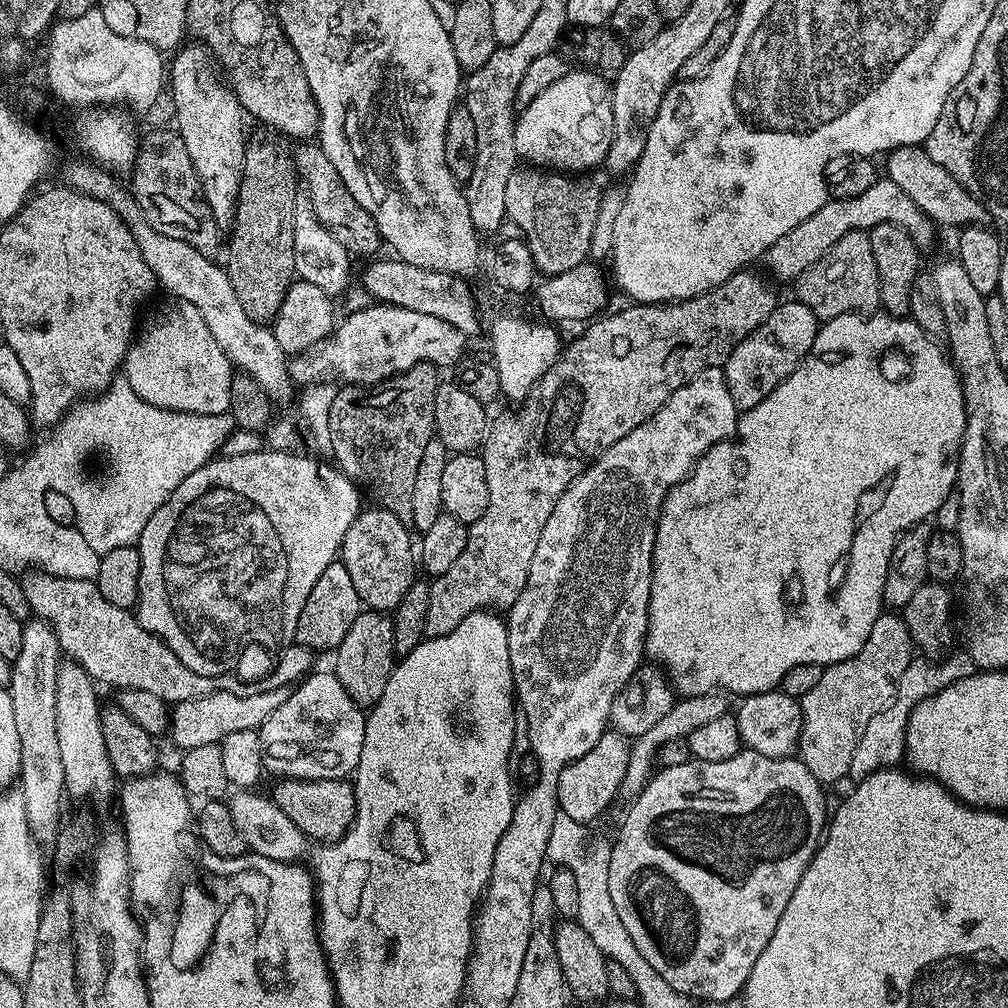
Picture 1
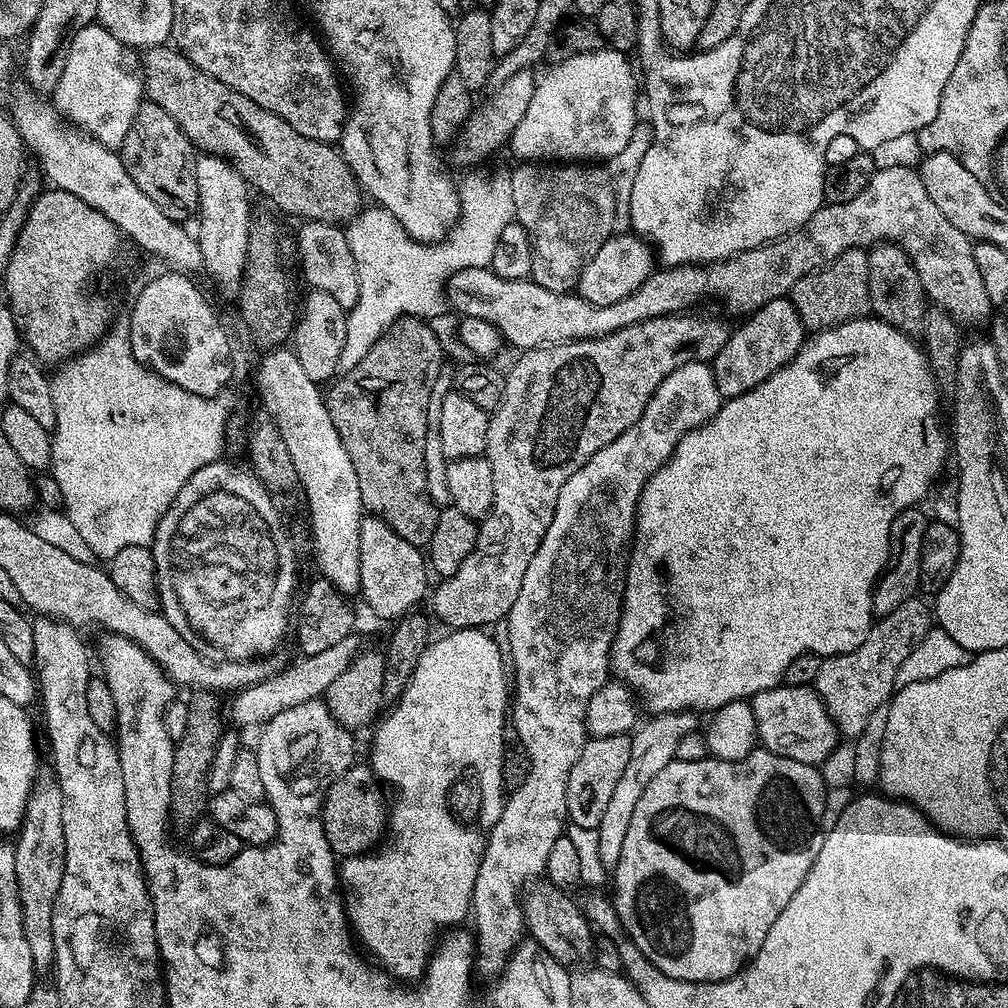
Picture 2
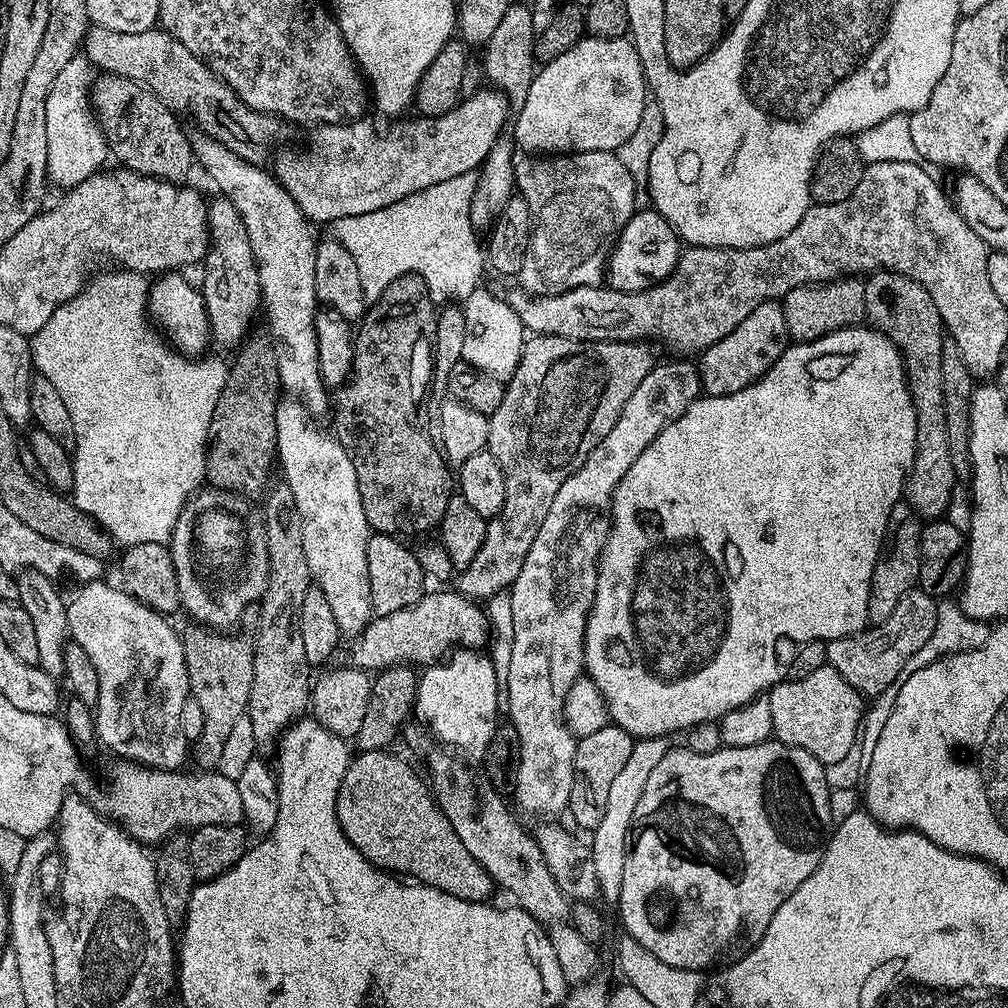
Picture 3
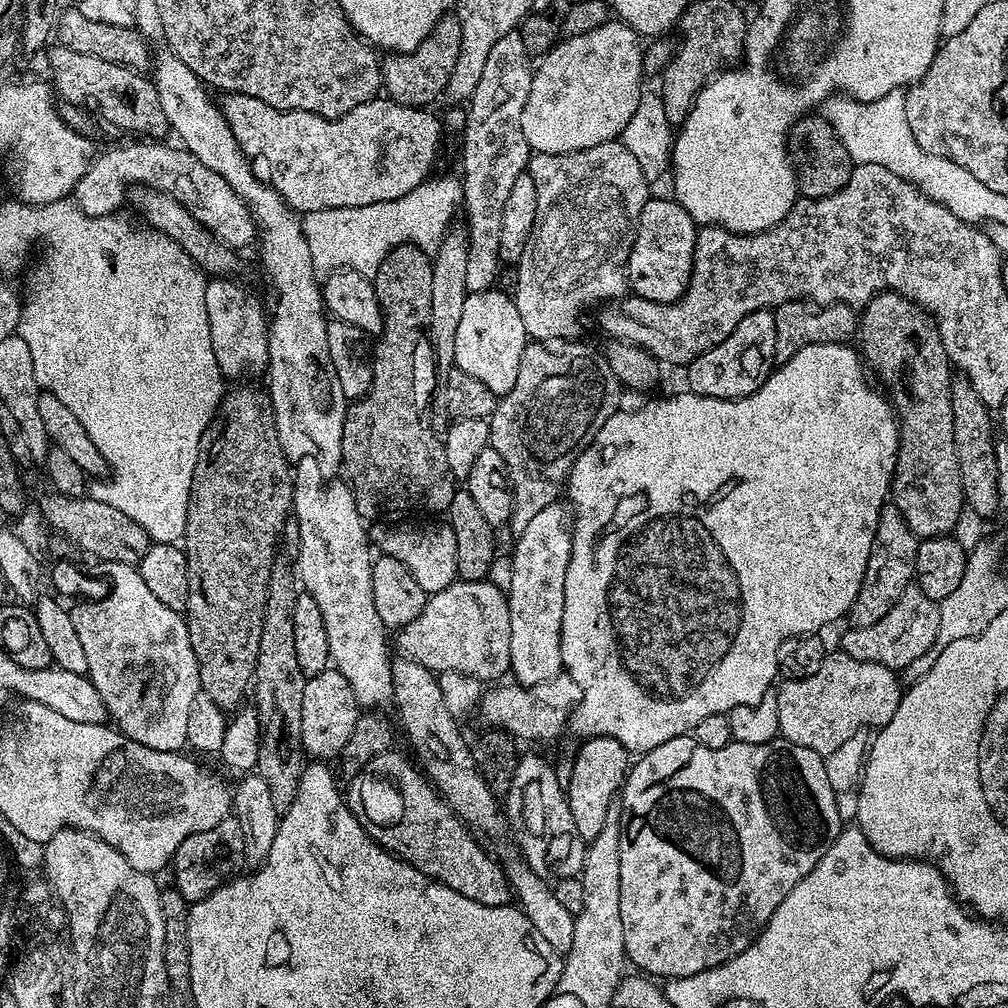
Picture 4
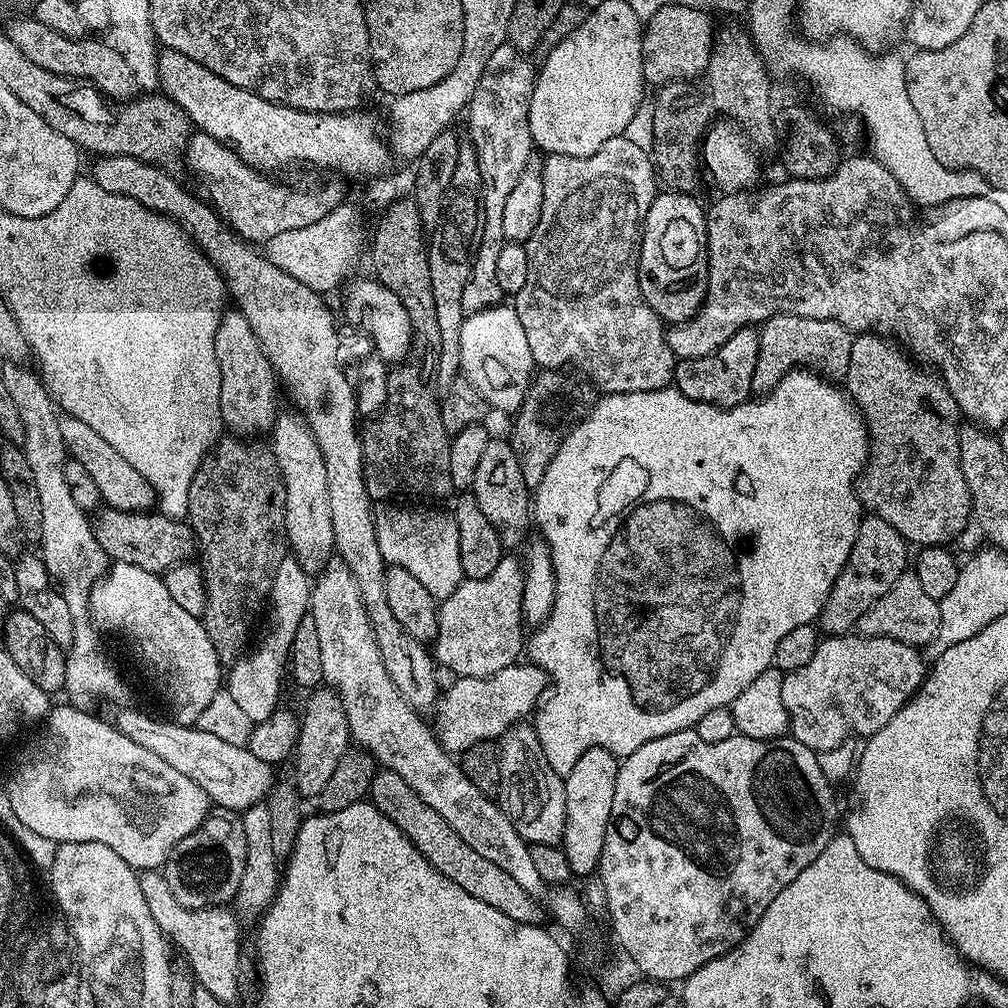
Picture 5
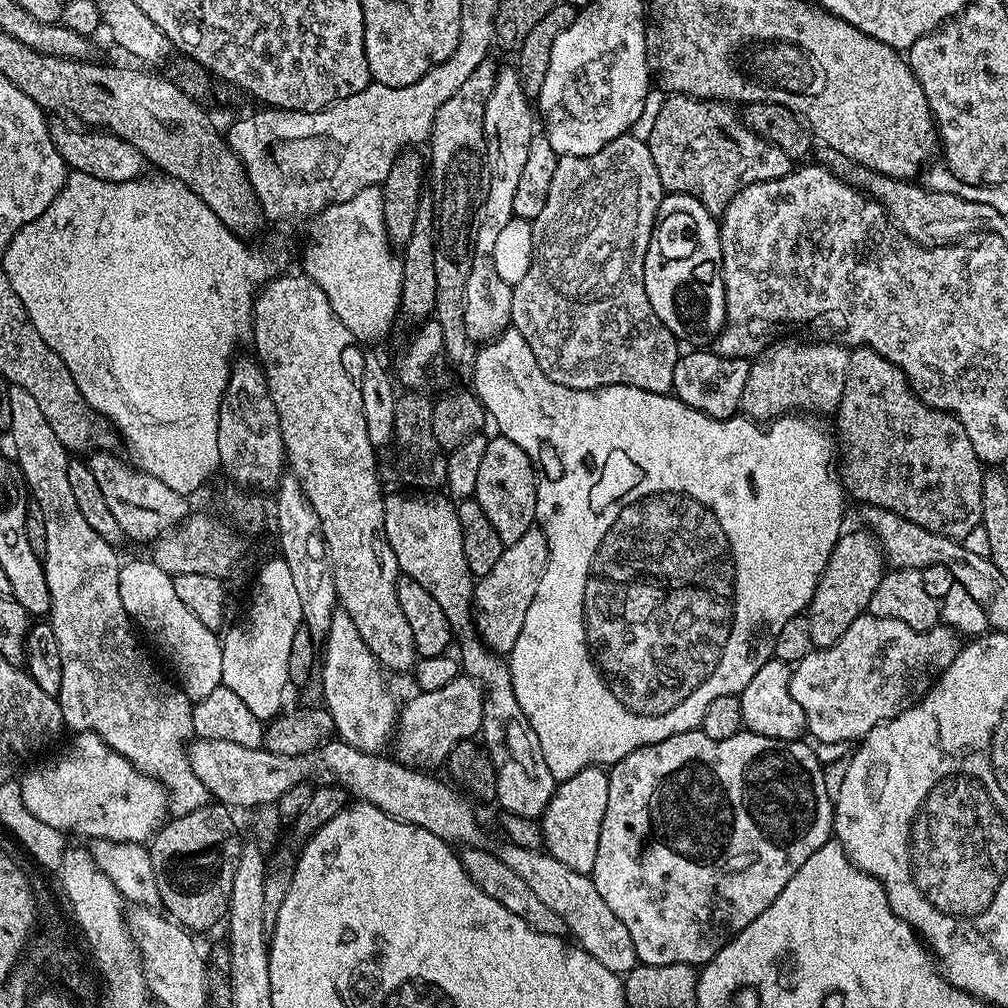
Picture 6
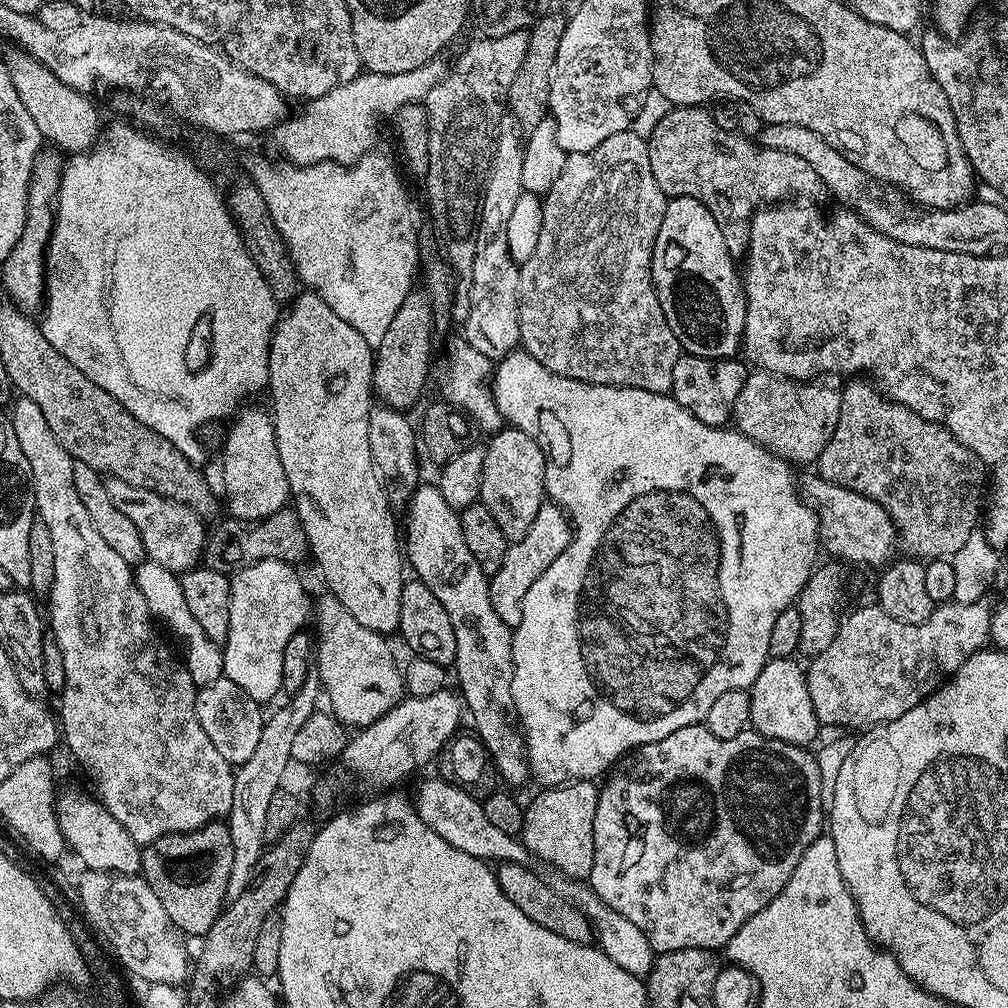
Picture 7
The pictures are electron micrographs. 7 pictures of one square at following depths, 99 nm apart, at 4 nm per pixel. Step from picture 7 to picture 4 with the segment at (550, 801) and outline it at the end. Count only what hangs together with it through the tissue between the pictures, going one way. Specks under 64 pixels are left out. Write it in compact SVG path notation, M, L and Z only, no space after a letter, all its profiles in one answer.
M590 736L570 760L572 773L566 782L570 814L574 814L574 826L578 826L578 834L587 842L598 838L599 831L606 824L606 818L613 811L614 797L624 787L624 777L630 767L630 753L609 736Z

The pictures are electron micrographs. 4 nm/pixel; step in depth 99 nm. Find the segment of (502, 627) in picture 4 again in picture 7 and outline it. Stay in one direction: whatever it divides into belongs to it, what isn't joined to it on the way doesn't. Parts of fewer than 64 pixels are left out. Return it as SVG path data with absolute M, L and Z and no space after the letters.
M545 502L534 514L534 522L530 522L530 530L526 530L526 538L514 540L509 543L506 558L502 558L502 566L490 577L488 589L490 602L494 602L494 610L498 610L498 618L506 622L508 627L515 630L520 621L520 604L526 598L526 590L542 578L546 566L558 558L566 550L572 540L573 525L563 508L555 502Z

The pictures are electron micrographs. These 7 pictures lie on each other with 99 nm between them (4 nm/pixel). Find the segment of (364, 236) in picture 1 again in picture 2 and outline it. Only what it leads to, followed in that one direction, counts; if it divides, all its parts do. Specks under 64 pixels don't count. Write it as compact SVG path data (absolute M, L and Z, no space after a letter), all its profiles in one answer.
M175 47L149 48L143 56L142 79L147 99L162 106L162 110L166 110L166 114L178 122L201 153L224 157L240 171L245 182L255 191L257 188L270 203L277 204L292 216L304 216L300 218L305 221L320 220L323 224L337 226L347 225L361 212L361 186L352 168L332 144L323 144L298 134L298 130L294 130L290 122L278 118L278 114L258 106L258 102L246 98L246 94L238 94L230 86L218 82L218 78L198 70L198 66L194 66L194 62L187 60Z

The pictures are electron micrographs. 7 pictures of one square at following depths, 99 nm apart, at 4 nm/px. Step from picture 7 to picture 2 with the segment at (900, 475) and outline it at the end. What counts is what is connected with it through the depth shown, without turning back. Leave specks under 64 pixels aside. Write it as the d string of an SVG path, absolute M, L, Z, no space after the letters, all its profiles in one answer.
M885 242L872 245L867 249L867 254L870 265L870 302L875 319L885 320L890 326L909 334L923 333L930 301L924 295L924 287L906 250L902 250L895 242Z

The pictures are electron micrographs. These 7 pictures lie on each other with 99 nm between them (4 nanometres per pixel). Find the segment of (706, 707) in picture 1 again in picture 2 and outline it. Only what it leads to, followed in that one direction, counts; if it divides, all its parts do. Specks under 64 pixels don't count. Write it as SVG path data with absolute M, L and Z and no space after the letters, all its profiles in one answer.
M657 712L647 717L649 720L639 725L631 733L630 762L626 762L626 770L622 770L622 778L618 778L618 786L614 786L614 794L602 814L602 822L596 827L598 847L601 860L608 870L615 869L618 858L622 854L622 842L626 839L626 830L630 827L630 814L634 814L634 806L638 806L638 798L642 798L642 790L650 786L655 778L671 760L676 759L678 742L685 734L697 731L697 713L694 712Z

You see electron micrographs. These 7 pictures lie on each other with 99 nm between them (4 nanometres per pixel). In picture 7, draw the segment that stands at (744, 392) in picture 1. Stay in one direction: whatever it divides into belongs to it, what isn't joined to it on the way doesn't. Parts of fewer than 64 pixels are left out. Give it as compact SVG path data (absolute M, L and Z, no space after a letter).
M684 354L674 368L670 395L686 410L690 410L690 414L694 414L698 422L719 428L732 420L734 402L738 402L738 394L742 394L742 386L748 375L749 369L736 358L712 359Z

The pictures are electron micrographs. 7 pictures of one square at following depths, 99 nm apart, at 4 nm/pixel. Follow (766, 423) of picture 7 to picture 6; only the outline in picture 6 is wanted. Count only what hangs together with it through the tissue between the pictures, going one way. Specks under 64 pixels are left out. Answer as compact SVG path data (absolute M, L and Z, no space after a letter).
M804 340L773 343L748 365L740 412L749 420L767 422L789 414L835 413L846 382L849 349L839 342L807 344Z

